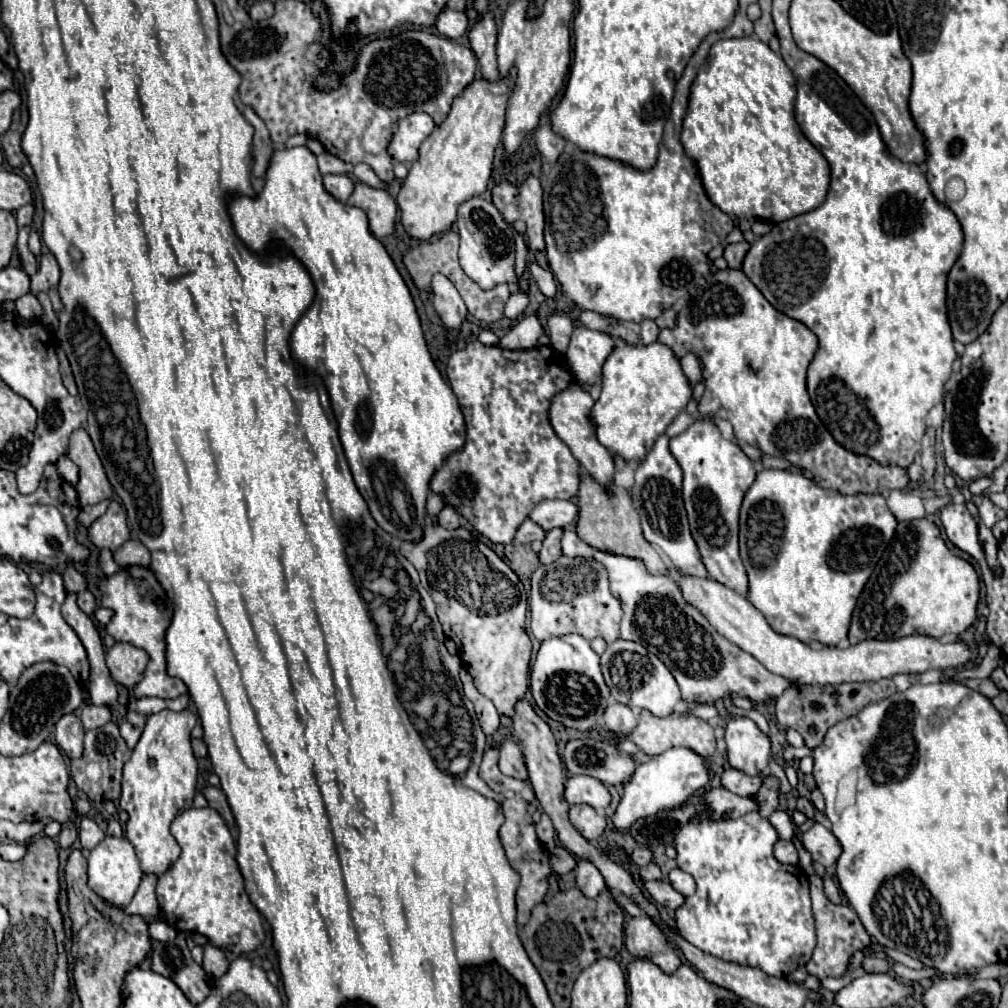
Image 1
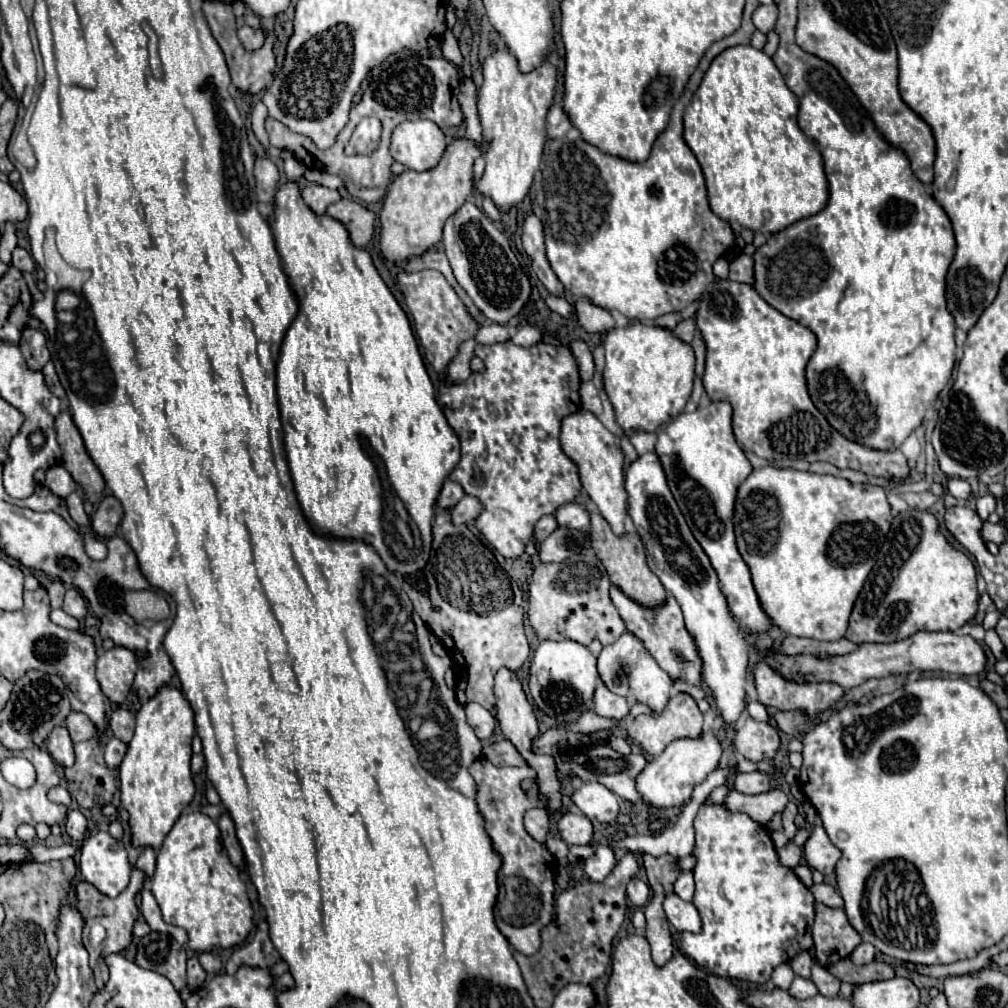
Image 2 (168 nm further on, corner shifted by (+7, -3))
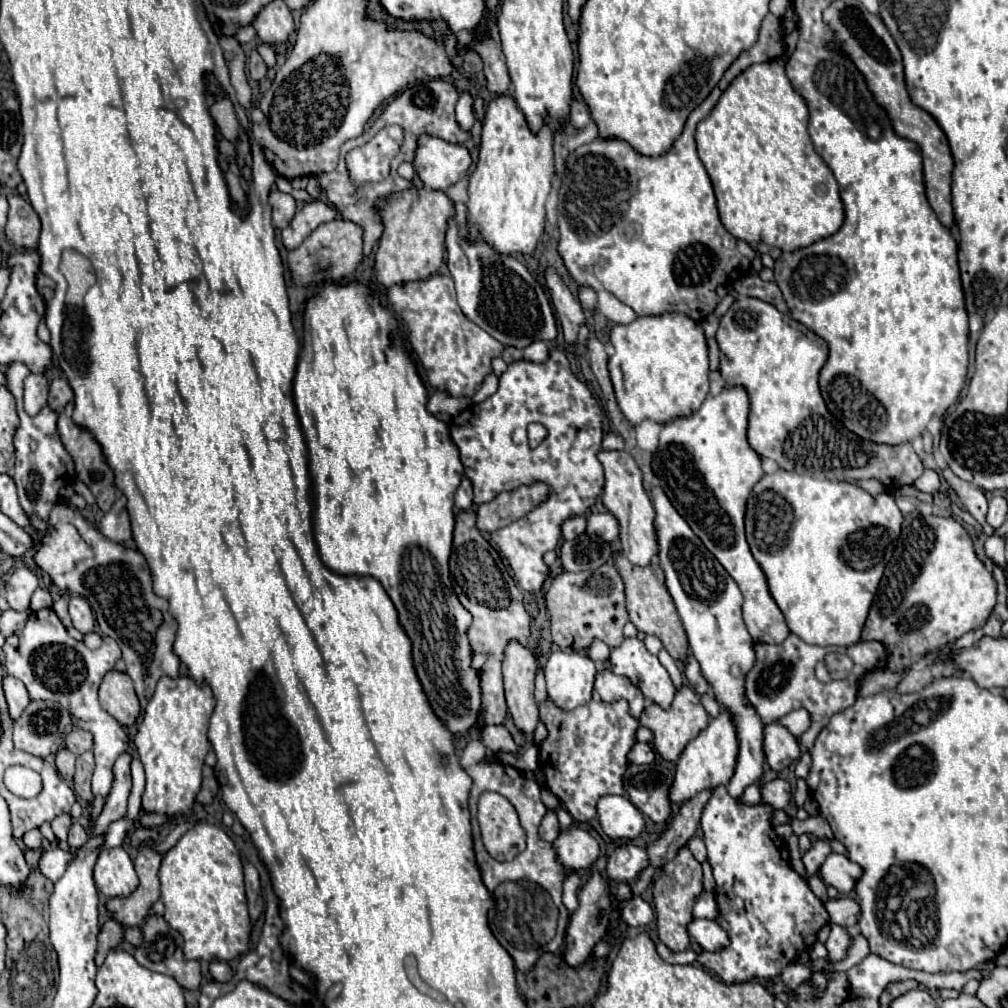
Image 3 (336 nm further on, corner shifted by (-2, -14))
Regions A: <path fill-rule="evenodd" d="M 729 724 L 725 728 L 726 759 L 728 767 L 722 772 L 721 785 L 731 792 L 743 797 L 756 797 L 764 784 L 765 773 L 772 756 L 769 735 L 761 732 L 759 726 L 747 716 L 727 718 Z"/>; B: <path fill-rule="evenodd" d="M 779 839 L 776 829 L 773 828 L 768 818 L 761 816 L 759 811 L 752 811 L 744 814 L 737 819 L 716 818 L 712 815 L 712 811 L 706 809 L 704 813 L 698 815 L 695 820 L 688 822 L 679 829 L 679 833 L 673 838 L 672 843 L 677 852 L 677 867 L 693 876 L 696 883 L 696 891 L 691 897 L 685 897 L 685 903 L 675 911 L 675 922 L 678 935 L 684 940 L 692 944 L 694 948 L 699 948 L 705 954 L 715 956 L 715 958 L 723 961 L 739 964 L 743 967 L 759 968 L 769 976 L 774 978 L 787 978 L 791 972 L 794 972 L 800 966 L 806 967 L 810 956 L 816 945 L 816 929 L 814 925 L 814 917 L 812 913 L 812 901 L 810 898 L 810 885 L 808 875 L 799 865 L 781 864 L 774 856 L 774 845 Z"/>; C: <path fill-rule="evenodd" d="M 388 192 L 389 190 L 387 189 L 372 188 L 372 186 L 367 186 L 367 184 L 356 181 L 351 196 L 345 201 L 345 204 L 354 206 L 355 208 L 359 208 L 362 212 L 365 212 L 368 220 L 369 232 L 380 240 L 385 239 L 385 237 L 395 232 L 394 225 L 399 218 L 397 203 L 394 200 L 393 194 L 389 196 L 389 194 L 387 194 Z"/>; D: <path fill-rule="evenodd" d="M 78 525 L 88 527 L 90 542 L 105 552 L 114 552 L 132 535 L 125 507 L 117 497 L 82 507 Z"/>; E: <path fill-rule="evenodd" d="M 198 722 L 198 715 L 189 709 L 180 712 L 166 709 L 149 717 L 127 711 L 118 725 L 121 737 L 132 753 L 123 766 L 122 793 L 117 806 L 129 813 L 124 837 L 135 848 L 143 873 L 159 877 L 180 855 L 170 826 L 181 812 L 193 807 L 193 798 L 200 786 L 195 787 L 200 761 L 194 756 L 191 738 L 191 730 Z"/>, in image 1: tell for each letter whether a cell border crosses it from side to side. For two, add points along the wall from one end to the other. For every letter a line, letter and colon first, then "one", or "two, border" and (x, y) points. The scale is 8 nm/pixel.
A: two, border (729, 766), (750, 774), (761, 772), (764, 774)
B: one
C: one
D: two, border (110, 501), (106, 509), (89, 527)
E: two, border (146, 717), (144, 727), (132, 749)

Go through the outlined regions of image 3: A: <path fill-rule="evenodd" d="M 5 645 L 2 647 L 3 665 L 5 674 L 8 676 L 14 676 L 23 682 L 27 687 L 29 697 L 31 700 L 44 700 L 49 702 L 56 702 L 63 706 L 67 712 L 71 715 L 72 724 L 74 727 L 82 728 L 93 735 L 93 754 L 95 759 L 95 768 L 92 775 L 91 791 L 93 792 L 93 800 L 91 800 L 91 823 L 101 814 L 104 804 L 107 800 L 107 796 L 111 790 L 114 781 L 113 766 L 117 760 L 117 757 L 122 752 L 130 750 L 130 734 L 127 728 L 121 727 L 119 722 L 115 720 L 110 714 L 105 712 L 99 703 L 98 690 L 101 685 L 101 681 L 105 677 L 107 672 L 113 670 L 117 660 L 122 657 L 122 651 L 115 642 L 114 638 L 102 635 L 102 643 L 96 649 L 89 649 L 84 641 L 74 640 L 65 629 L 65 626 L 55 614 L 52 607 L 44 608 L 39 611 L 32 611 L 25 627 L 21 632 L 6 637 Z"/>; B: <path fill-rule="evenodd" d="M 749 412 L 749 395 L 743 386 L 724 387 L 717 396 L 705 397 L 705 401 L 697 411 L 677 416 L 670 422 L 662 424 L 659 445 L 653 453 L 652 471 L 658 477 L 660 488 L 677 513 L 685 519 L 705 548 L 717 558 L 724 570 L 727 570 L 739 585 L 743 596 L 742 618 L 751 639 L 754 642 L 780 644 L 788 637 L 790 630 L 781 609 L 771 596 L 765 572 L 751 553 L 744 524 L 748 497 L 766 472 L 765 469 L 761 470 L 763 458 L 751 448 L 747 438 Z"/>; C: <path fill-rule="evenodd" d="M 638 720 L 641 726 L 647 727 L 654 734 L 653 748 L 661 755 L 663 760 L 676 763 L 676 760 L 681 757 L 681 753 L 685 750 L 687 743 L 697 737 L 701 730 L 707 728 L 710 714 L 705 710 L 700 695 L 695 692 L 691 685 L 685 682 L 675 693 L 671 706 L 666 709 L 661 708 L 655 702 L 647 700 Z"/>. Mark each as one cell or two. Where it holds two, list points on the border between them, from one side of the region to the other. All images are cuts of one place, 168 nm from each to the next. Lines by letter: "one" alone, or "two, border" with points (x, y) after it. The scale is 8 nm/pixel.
A: one
B: one
C: one

